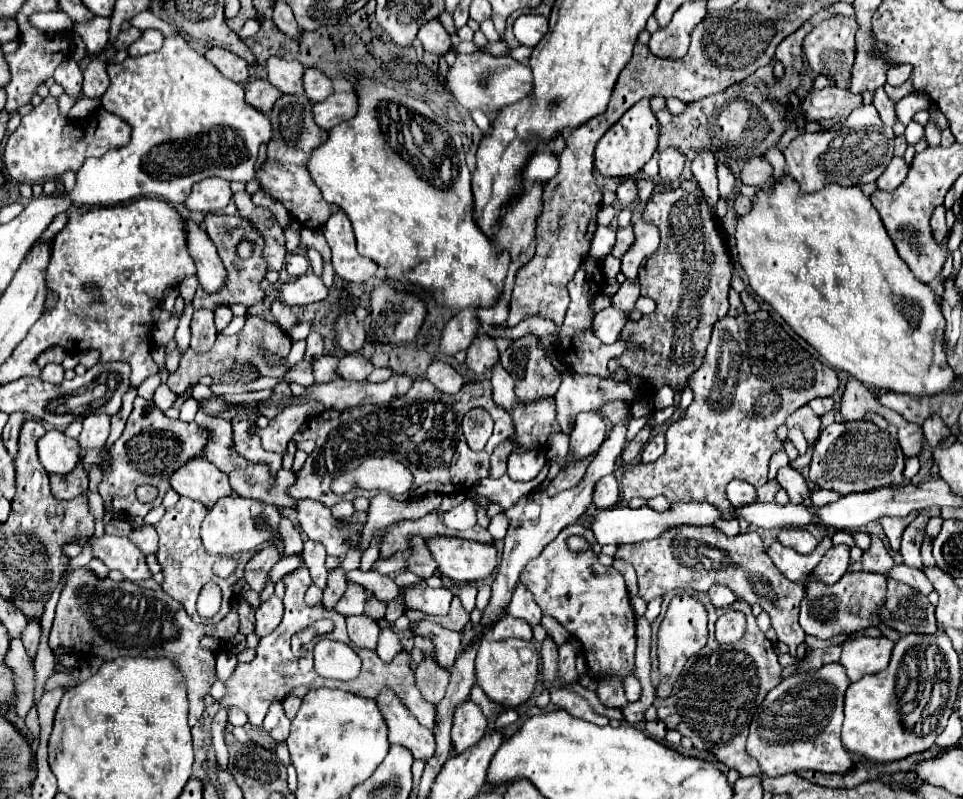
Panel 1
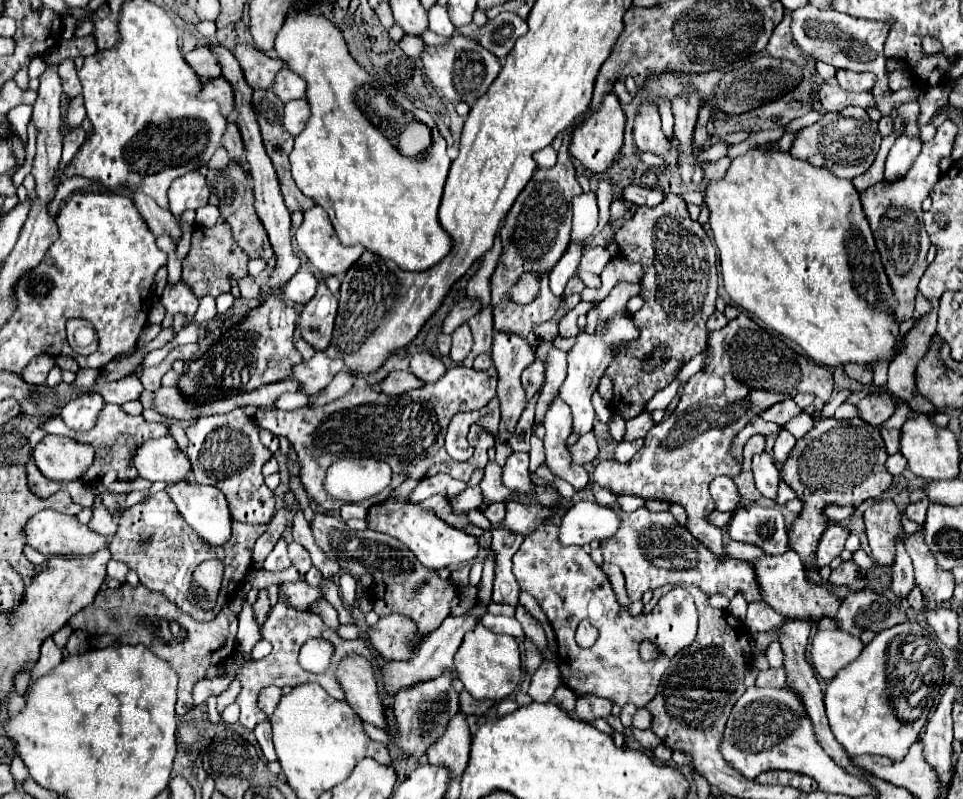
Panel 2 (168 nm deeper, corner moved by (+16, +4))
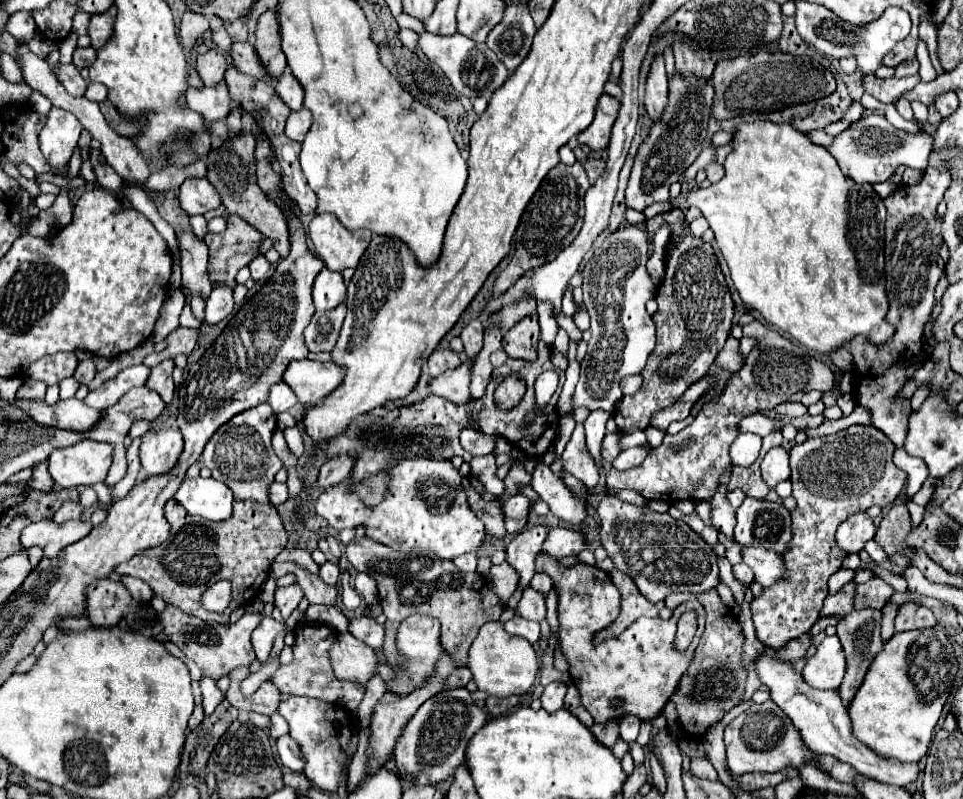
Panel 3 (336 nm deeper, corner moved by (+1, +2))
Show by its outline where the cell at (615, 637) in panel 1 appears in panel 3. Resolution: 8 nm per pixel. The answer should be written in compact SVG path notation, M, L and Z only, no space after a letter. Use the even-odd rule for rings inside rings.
M539 553L537 555L535 571L537 573L547 573L553 579L553 589L555 589L557 599L559 599L561 649L563 649L565 659L569 661L569 673L571 673L571 679L573 679L573 683L577 685L577 689L581 693L581 701L583 701L585 709L593 715L593 719L597 723L605 723L609 719L617 719L617 717L623 717L623 715L629 715L629 713L637 715L641 721L649 721L649 719L657 717L661 713L661 709L665 707L665 703L669 701L669 697L673 695L673 691L677 689L679 679L687 671L687 667L691 663L691 657L693 657L693 653L697 649L697 643L699 643L699 639L703 635L703 629L705 629L705 609L699 607L699 601L691 599L691 601L681 603L679 607L675 607L671 619L661 619L659 616L653 617L653 619L641 617L633 625L629 625L619 637L615 637L611 641L605 641L605 643L595 647L591 643L593 635L597 631L601 631L603 627L611 625L617 619L619 611L621 611L621 591L615 587L611 577L607 581L607 573L603 569L595 567L595 565L585 565L585 563L563 565L557 557L547 557L547 553ZM685 609L695 609L697 611L697 615L699 615L699 629L697 629L695 639L689 645L689 649L679 653L679 651L673 649L673 639L675 639L675 633L677 633L677 619L681 617L681 613ZM613 701L621 701L621 705L615 707Z

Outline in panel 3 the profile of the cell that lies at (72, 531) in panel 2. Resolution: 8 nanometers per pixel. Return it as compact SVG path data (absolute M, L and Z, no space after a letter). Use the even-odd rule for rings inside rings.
M41 519L37 523L27 525L21 531L21 543L25 545L25 549L33 545L41 547L45 551L45 557L57 557L59 551L63 551L67 545L87 537L91 529L93 523L81 519L65 521L65 523L55 523L53 519Z

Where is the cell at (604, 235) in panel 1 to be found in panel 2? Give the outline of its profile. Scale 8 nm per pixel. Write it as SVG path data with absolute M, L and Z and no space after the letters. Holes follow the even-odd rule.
M582 245L570 247L570 249L560 257L560 261L554 265L552 275L550 275L550 291L552 291L556 297L562 297L568 279L574 275L574 269L576 269L576 265L578 265L578 261L580 261L582 251L584 251Z

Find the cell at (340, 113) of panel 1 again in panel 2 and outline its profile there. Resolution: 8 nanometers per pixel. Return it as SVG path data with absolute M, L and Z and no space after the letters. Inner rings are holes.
M304 99L298 101L290 101L284 105L284 129L290 135L298 135L304 129L304 123L308 121L308 105L304 103Z

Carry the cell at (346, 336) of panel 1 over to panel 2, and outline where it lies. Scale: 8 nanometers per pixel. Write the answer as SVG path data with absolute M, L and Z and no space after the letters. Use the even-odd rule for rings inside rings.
M316 275L316 277L320 279L318 293L308 305L304 305L298 331L308 345L312 345L316 351L324 351L328 347L328 341L332 339L338 301L324 285L324 275Z

